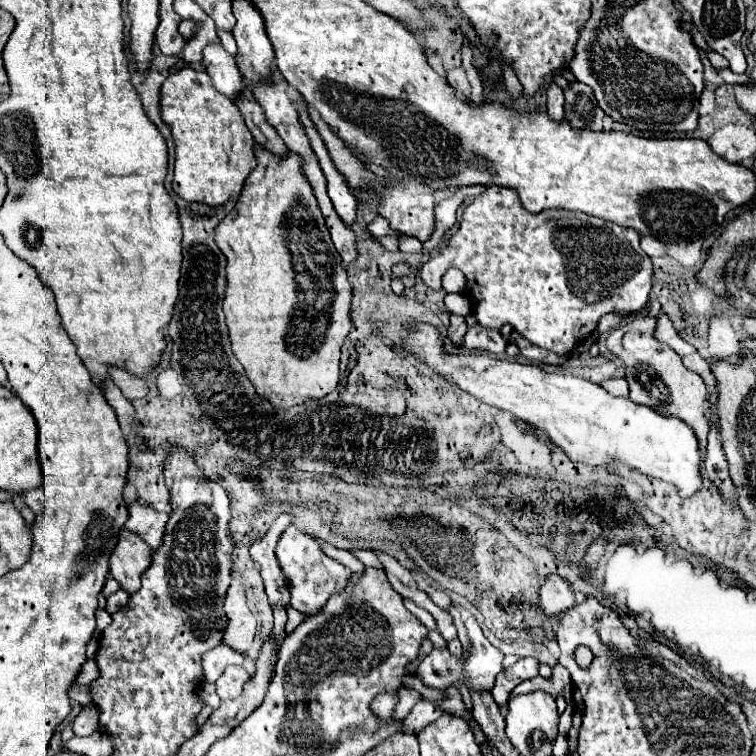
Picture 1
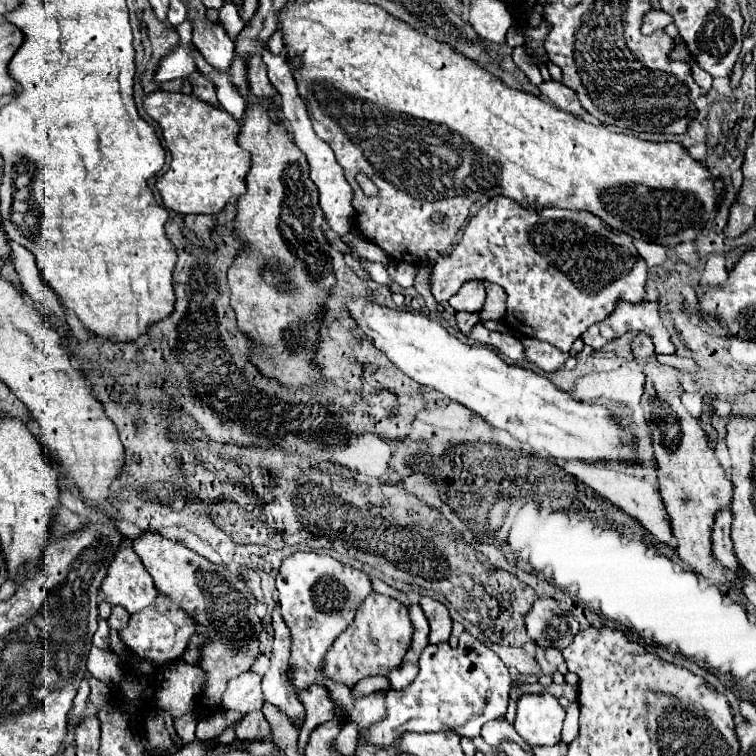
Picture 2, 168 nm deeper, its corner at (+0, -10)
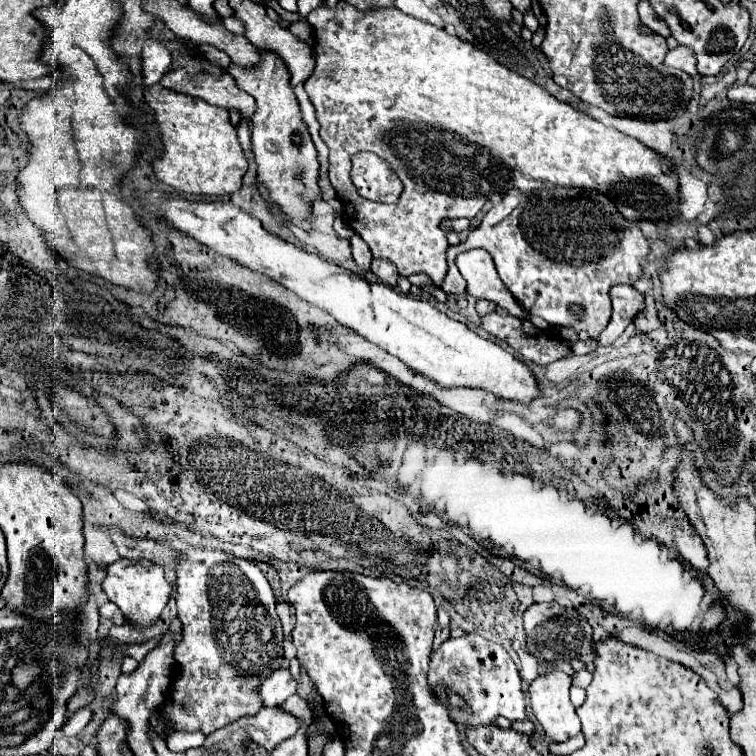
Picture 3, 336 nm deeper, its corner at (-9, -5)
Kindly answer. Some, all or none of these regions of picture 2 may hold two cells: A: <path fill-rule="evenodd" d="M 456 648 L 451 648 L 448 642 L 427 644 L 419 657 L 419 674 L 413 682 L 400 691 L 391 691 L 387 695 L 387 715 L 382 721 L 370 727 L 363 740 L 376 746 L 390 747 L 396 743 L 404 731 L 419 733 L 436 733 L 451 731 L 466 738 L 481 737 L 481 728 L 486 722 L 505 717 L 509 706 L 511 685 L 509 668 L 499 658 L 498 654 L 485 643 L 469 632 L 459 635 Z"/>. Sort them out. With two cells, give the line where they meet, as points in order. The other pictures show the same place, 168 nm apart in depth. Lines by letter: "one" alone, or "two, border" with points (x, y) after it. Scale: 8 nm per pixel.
A: one

